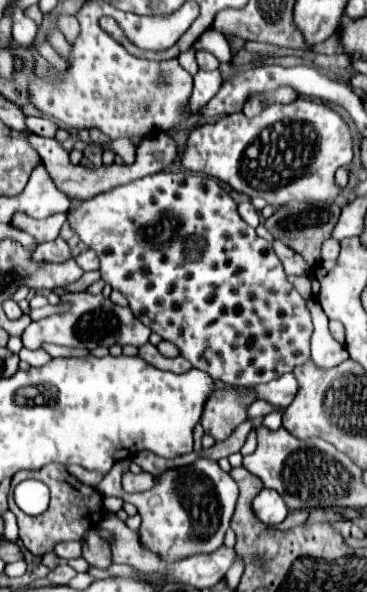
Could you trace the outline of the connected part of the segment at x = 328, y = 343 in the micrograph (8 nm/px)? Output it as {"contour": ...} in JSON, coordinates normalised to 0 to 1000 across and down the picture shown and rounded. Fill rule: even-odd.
{"contour":[[[842,507],[842,524],[853,534],[853,547],[858,547],[858,561],[847,571],[847,608],[864,611],[864,618],[875,622],[907,622],[929,615],[935,608],[946,608],[951,605],[946,590],[940,583],[926,581],[902,568],[896,551],[891,551],[891,534],[875,524],[875,517]]]}

